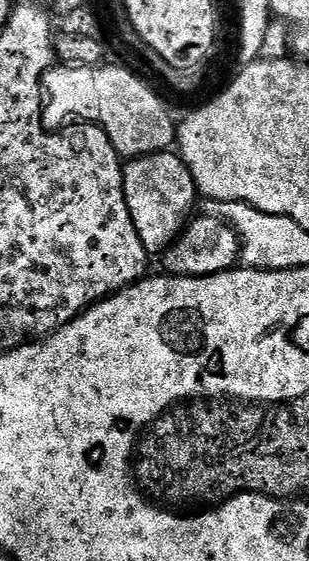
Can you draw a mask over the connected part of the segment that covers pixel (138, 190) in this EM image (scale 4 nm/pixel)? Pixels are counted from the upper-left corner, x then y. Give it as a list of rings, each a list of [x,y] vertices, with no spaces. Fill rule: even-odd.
[[[177,152],[149,153],[146,157],[127,160],[122,178],[128,211],[132,215],[136,235],[140,235],[140,243],[144,243],[147,254],[165,253],[174,244],[178,234],[186,228],[195,212],[194,200],[200,197],[188,167]]]

